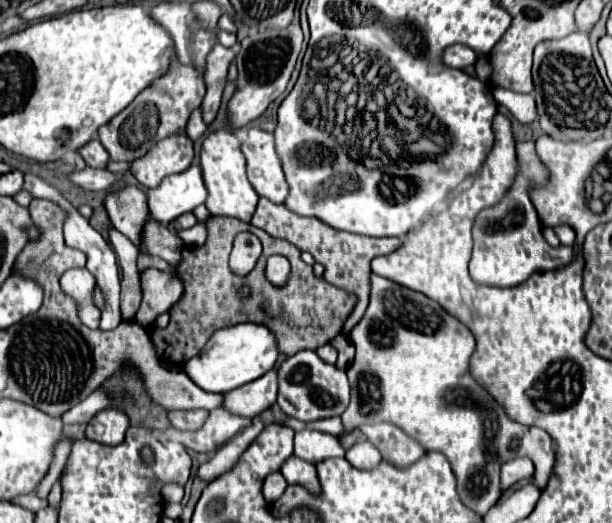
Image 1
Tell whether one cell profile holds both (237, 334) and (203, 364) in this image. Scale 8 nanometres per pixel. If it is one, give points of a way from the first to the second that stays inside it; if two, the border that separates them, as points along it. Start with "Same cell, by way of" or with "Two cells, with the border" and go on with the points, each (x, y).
Same cell, by way of (219, 364)

